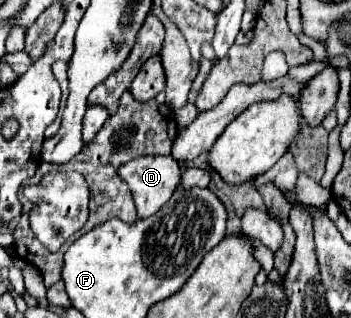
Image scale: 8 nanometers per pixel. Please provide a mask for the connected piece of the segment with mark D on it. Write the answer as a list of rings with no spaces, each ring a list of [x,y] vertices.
[[[139,156],[127,162],[125,166],[121,166],[119,176],[127,182],[131,190],[131,196],[137,208],[137,218],[147,218],[157,210],[161,210],[165,202],[169,202],[169,198],[173,196],[173,192],[181,182],[181,168],[179,168],[179,162],[173,160],[171,156]]]

